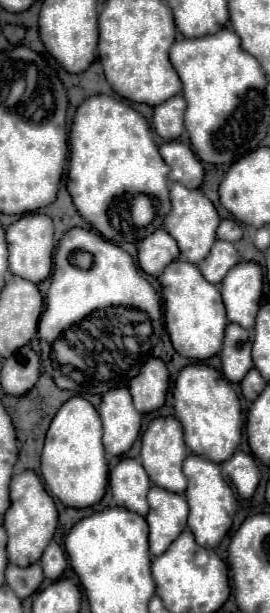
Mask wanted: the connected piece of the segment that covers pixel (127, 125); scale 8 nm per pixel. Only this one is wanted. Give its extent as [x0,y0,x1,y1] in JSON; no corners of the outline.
[67,96,171,242]

